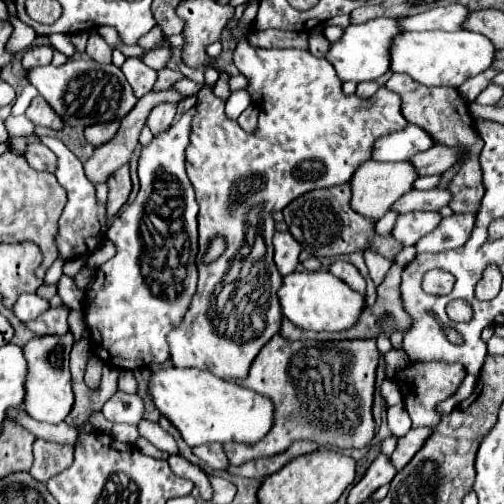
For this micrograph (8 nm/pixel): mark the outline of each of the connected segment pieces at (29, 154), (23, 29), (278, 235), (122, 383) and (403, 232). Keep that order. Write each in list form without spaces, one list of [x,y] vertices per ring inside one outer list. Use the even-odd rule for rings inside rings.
[[[30,143],[24,155],[36,171],[48,171],[48,173],[56,171],[56,155],[44,143]]]
[[[10,17],[10,23],[14,25],[14,33],[8,41],[8,49],[10,51],[22,51],[22,49],[30,47],[32,41],[36,39],[36,31],[32,27],[28,27],[26,23],[22,23],[18,17]]]
[[[276,231],[272,243],[274,243],[274,261],[278,271],[282,275],[292,273],[298,265],[298,255],[302,247],[298,245],[298,241],[294,241],[294,237],[288,231]]]
[[[122,371],[122,377],[118,379],[118,389],[122,389],[124,393],[136,393],[138,391],[138,383],[130,371]]]
[[[414,211],[404,213],[398,217],[392,235],[402,241],[402,245],[416,245],[420,237],[434,231],[438,223],[442,221],[442,215],[438,211]]]

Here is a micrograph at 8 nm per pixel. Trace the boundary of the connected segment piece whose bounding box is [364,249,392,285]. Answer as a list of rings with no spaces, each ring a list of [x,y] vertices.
[[[366,249],[366,251],[364,251],[364,259],[366,259],[366,267],[368,267],[368,271],[370,271],[372,281],[374,281],[376,285],[380,285],[382,279],[384,279],[384,275],[386,275],[386,271],[388,271],[390,265],[392,265],[392,261],[376,255],[372,249]]]

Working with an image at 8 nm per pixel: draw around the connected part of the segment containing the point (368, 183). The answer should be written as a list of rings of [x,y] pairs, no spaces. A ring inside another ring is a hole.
[[[366,161],[352,177],[352,209],[378,221],[384,217],[384,213],[404,195],[412,189],[414,181],[418,179],[418,173],[412,163],[382,163],[382,161]]]

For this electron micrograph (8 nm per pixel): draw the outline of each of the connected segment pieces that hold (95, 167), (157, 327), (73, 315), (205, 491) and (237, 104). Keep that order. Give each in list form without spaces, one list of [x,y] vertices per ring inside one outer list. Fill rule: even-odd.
[[[168,89],[168,91],[150,91],[150,93],[146,93],[146,95],[138,101],[138,105],[120,121],[120,129],[118,129],[118,133],[114,135],[114,139],[112,139],[110,143],[102,145],[102,147],[96,147],[94,155],[84,163],[86,177],[88,177],[92,183],[106,183],[108,177],[110,177],[118,167],[122,167],[124,163],[130,161],[130,157],[132,157],[132,153],[134,153],[136,145],[138,145],[140,131],[142,131],[142,127],[146,125],[146,119],[148,119],[148,115],[150,115],[150,111],[152,111],[156,105],[164,103],[164,101],[168,101],[168,103],[180,103],[182,99],[184,99],[184,95],[178,93],[176,89]]]
[[[196,105],[182,115],[182,121],[174,123],[166,133],[160,133],[148,147],[142,149],[138,159],[140,191],[136,195],[136,201],[128,209],[124,209],[118,219],[112,221],[106,233],[106,237],[116,245],[116,255],[102,267],[98,267],[96,279],[90,285],[92,289],[88,289],[86,293],[84,317],[88,327],[92,329],[92,349],[102,361],[114,365],[116,369],[162,365],[170,357],[166,335],[182,323],[192,295],[196,293],[198,271],[194,261],[198,253],[198,203],[184,165],[184,151],[190,143],[194,115]]]
[[[71,309],[67,321],[69,330],[74,335],[75,341],[80,340],[84,331],[82,313],[80,311],[74,311],[73,309]]]
[[[170,455],[168,463],[170,463],[170,469],[172,469],[178,477],[186,477],[186,479],[194,481],[194,485],[200,489],[202,497],[204,497],[206,501],[210,501],[212,489],[210,489],[210,483],[208,483],[208,475],[202,471],[202,467],[190,463],[190,461],[184,459],[182,455]]]
[[[246,90],[232,91],[225,103],[225,112],[229,118],[237,120],[248,105],[250,105],[250,95]]]

